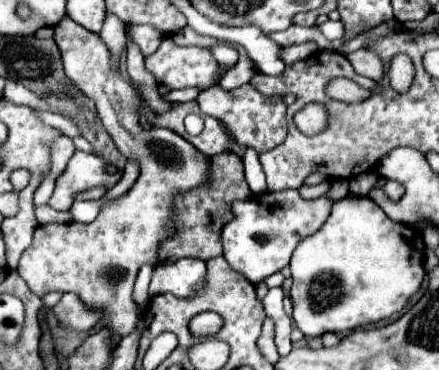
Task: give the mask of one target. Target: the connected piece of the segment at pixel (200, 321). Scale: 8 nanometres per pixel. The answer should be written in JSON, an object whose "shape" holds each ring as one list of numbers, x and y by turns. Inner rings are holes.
{"shape":[[207,311,207,313,201,313,201,315,195,315,189,323,189,329,193,335,199,335,199,337,211,337,215,333,219,333,223,327,223,319,221,315,213,313,213,311]]}

